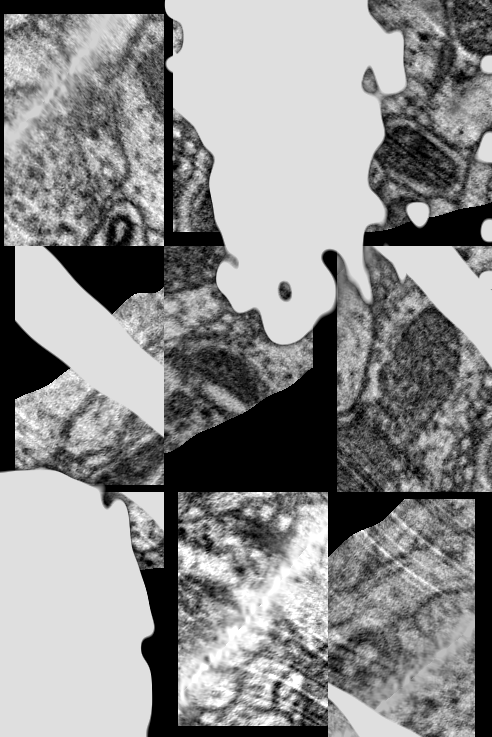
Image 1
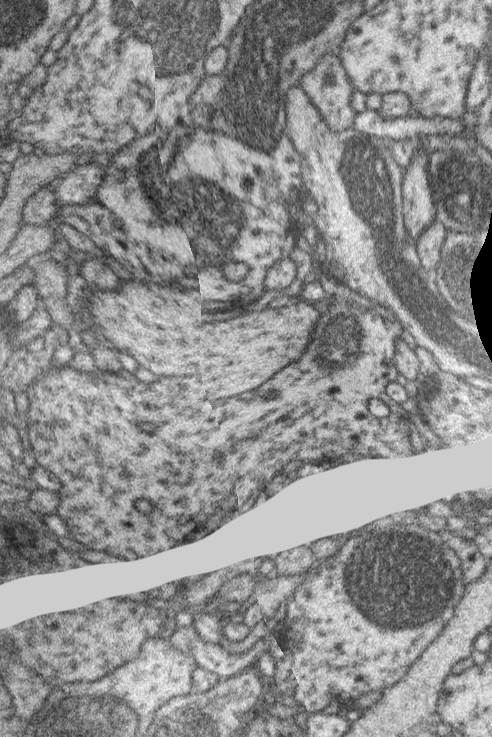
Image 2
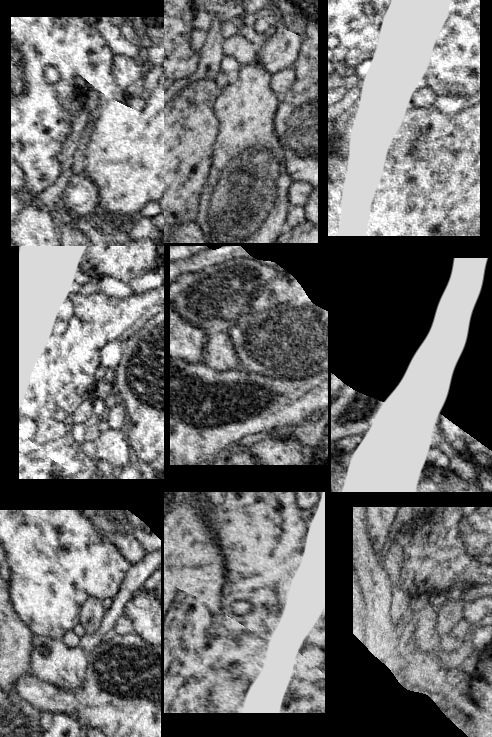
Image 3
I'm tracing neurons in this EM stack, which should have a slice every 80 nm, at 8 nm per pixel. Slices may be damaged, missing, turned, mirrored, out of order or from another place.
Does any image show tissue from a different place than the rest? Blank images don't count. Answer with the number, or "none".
none

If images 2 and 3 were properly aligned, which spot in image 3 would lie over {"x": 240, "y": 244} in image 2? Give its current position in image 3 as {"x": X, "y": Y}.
{"x": 36, "y": 49}

